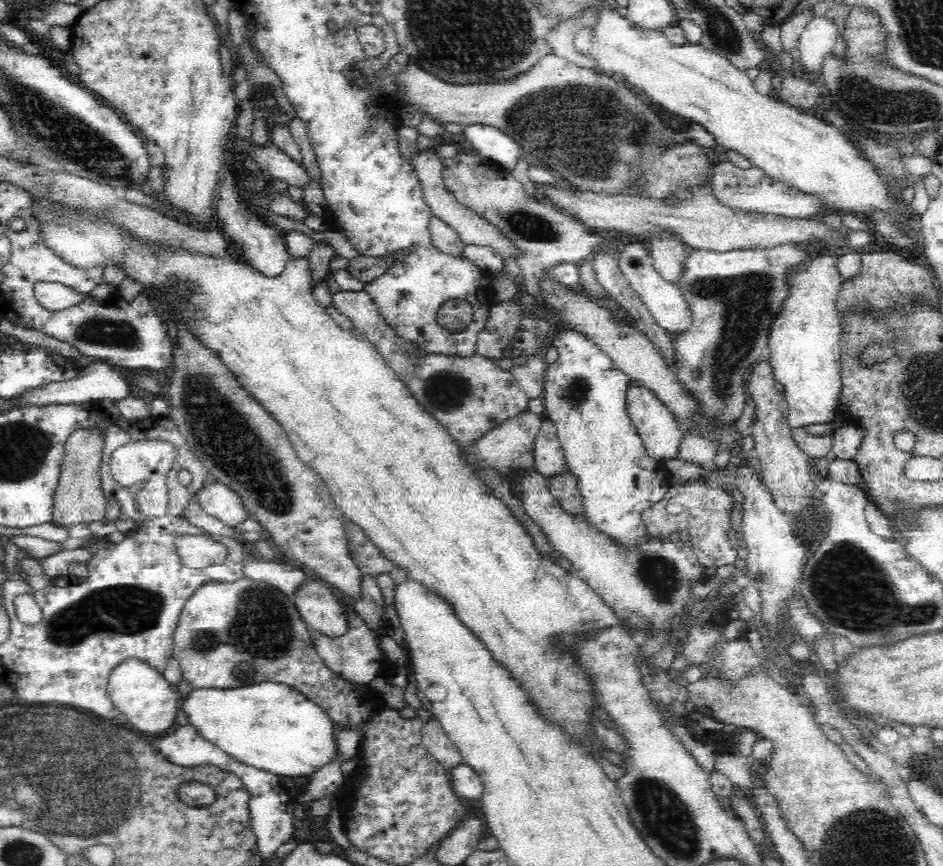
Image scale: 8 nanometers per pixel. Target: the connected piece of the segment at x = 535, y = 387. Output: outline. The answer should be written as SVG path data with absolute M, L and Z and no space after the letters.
M538 358L538 360L530 360L530 362L517 362L510 372L530 400L542 399L546 370L547 365L541 358Z

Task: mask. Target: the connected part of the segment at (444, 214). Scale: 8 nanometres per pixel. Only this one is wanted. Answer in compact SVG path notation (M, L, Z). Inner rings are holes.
M432 146L428 149L412 149L409 152L400 152L400 156L408 166L412 167L412 172L416 175L418 185L420 185L420 195L426 203L426 207L430 211L430 216L445 222L452 230L456 231L462 244L468 246L478 246L478 248L486 248L496 255L496 258L506 260L517 260L519 264L520 259L526 259L528 252L519 247L514 240L504 236L504 233L491 221L486 220L482 216L478 216L466 204L462 204L452 193L448 192L446 185L443 183L443 160Z

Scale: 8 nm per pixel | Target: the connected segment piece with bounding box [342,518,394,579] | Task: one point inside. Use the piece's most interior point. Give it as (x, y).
(370, 563)

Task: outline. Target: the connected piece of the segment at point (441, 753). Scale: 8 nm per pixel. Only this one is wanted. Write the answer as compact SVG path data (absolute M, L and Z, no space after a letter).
M436 718L423 723L422 738L430 756L444 768L452 770L463 764L463 758L455 744L448 738Z

